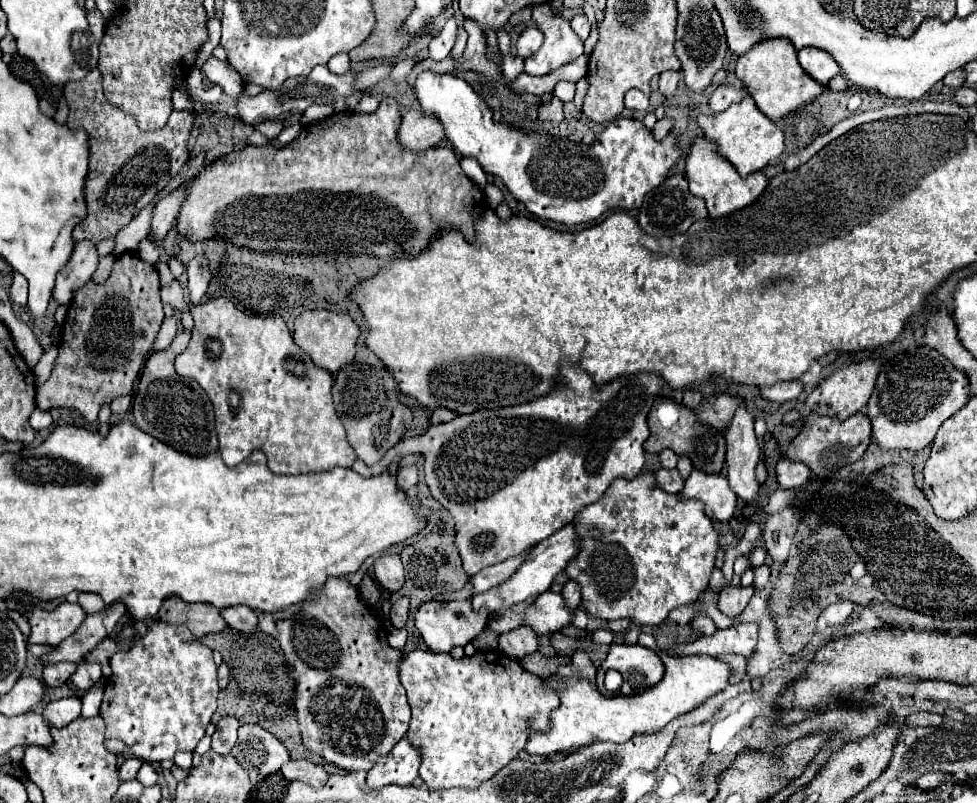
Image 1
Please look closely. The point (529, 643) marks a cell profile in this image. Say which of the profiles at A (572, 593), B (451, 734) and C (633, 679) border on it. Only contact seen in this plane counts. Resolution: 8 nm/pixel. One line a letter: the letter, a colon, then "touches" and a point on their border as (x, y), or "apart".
A: apart
B: touches (508, 654)
C: apart

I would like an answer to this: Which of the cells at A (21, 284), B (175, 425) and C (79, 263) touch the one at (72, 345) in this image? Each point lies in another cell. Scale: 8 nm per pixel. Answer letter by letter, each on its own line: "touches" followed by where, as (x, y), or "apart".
A: apart
B: touches (140, 373)
C: touches (76, 290)

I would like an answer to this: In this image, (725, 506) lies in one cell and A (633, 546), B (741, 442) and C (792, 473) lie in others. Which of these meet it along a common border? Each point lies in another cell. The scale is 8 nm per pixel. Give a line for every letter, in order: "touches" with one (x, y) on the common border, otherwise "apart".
A: touches (701, 506)
B: touches (730, 486)
C: apart

